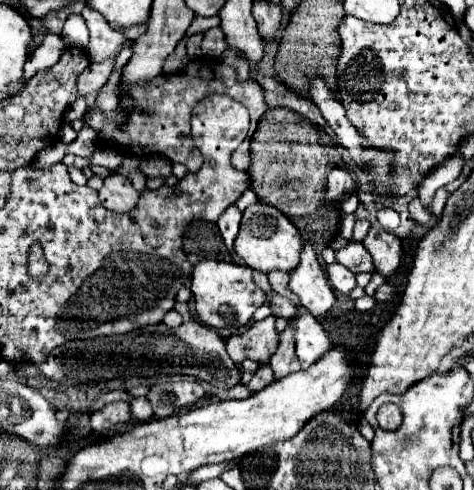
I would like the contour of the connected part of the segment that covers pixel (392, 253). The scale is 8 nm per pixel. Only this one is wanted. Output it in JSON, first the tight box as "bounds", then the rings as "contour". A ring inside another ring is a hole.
{"bounds":[364,227,402,277],"contour":[[[372,227],[364,239],[364,247],[372,255],[376,263],[376,271],[382,273],[384,277],[390,277],[398,269],[402,245],[400,245],[400,239],[390,231]]]}

